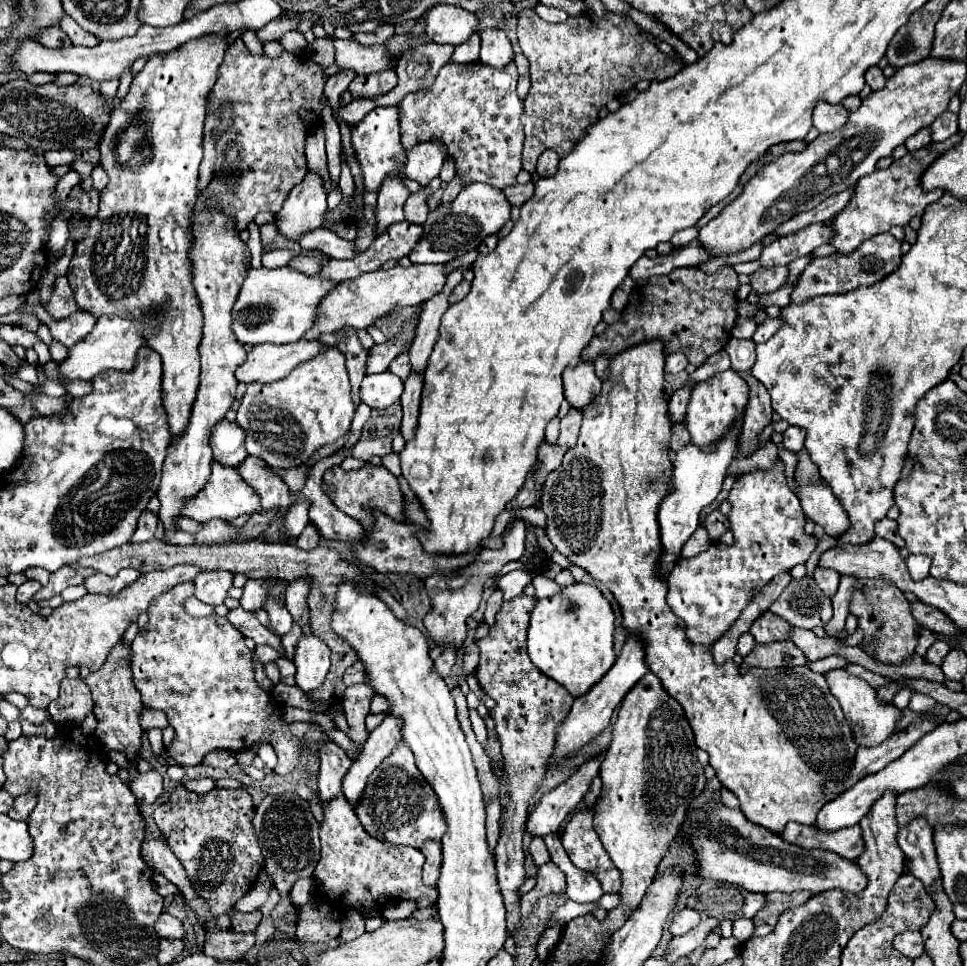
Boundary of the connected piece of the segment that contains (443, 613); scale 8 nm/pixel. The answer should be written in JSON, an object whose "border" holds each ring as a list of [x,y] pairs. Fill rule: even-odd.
{"border":[[[516,519],[516,521],[510,521],[504,531],[504,547],[502,549],[498,549],[498,551],[484,549],[480,553],[478,561],[474,561],[470,567],[466,567],[460,577],[448,581],[448,585],[440,585],[444,581],[438,575],[424,581],[428,597],[432,601],[430,613],[424,617],[424,627],[430,631],[432,639],[438,645],[458,645],[466,639],[466,619],[478,609],[486,581],[494,579],[496,573],[500,573],[500,569],[506,563],[518,561],[522,557],[524,549],[526,549],[526,523],[522,519]]]}

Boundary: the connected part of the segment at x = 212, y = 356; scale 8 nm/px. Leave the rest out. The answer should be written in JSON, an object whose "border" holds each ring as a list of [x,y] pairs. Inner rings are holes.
{"border":[[[210,201],[206,207],[196,203],[192,215],[192,235],[194,245],[190,251],[192,267],[194,267],[194,289],[200,299],[200,307],[204,313],[204,337],[200,343],[202,371],[200,371],[200,387],[196,393],[196,401],[192,405],[190,421],[182,435],[174,437],[168,455],[162,467],[162,481],[158,487],[160,499],[160,521],[166,529],[174,529],[174,519],[180,515],[180,507],[186,497],[198,493],[204,487],[210,475],[212,449],[210,449],[210,431],[212,427],[224,419],[230,411],[230,405],[236,395],[236,367],[246,359],[244,345],[232,333],[232,305],[242,287],[242,279],[246,275],[248,265],[244,265],[246,243],[240,241],[238,233],[234,233],[234,221],[222,215],[216,209],[216,203]],[[200,211],[200,213],[196,213]]]}

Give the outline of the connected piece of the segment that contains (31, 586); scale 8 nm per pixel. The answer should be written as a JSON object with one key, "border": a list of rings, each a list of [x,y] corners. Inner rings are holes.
{"border":[[[26,581],[24,585],[20,585],[20,587],[18,587],[16,601],[18,601],[18,603],[22,603],[22,605],[26,605],[26,603],[34,597],[34,593],[36,593],[40,587],[42,587],[42,585],[40,585],[38,581]]]}

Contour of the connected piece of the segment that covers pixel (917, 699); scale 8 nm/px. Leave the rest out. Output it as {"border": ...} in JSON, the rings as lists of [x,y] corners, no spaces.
{"border":[[[914,693],[912,699],[910,699],[910,709],[918,711],[918,713],[928,713],[934,709],[934,701],[928,697],[928,695],[922,695],[922,693]]]}

